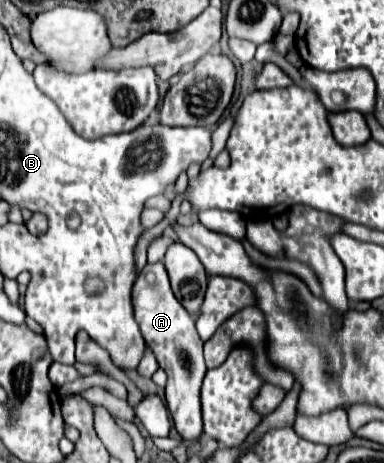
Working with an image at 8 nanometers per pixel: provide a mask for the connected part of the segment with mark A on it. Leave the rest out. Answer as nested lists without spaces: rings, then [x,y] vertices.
[[[161,262],[147,264],[141,270],[133,286],[133,310],[147,346],[153,350],[159,366],[167,372],[165,402],[173,418],[173,424],[179,436],[194,445],[203,432],[201,402],[199,402],[199,390],[203,376],[207,372],[203,362],[203,342],[195,330],[195,320],[173,296],[165,266]]]

